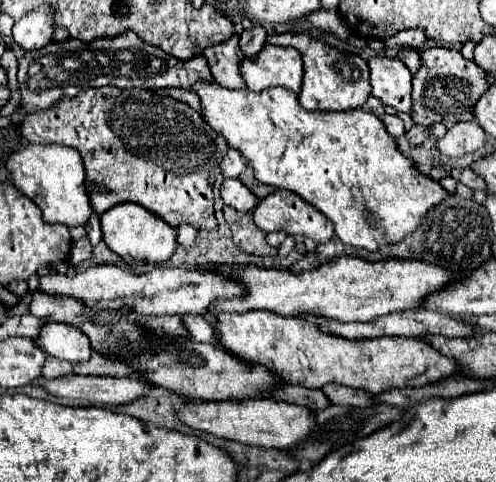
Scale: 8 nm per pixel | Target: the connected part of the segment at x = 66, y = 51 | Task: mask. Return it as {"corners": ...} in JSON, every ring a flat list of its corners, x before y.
{"corners":[[126,31,112,39,94,39,88,45,78,39,66,39,62,43,50,43,34,53,26,53,20,59,18,87,22,93,24,113,34,113,48,109,54,99,62,95,76,95,80,89,88,87,140,87,140,89,160,89,160,87,182,87,192,89,194,83,212,83,210,65,204,55,192,57,190,61,180,61,166,55,162,49,144,43,132,31]]}

